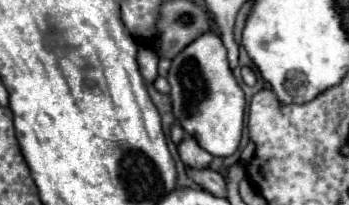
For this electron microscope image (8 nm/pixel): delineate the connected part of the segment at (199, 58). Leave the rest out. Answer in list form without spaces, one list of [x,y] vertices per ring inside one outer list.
[[[203,32],[185,50],[181,50],[169,68],[169,86],[173,114],[183,130],[193,136],[203,150],[213,156],[229,156],[239,148],[243,134],[245,96],[229,70],[227,50],[215,32]]]

